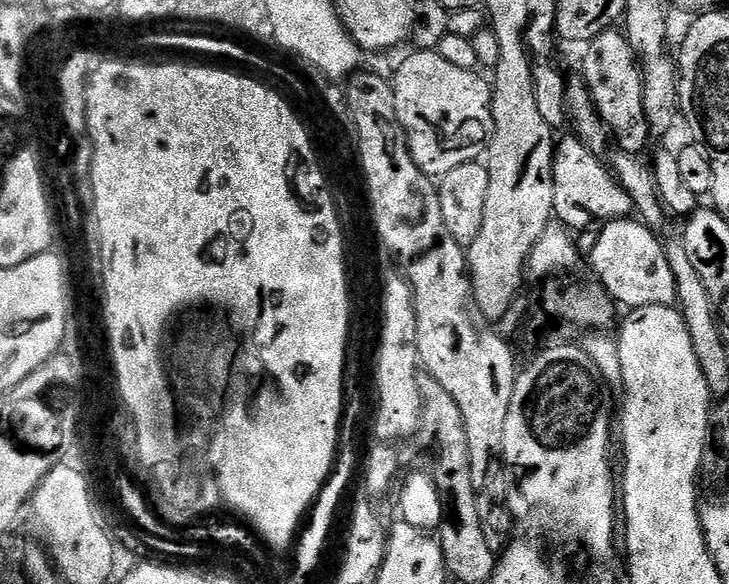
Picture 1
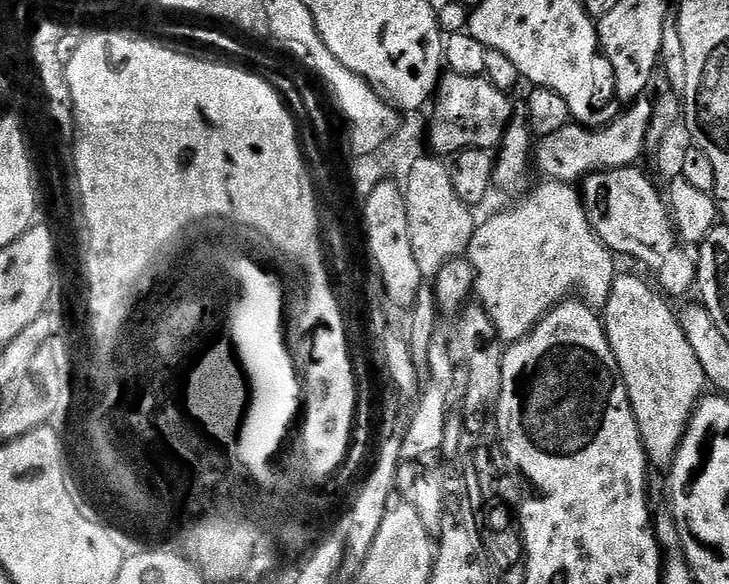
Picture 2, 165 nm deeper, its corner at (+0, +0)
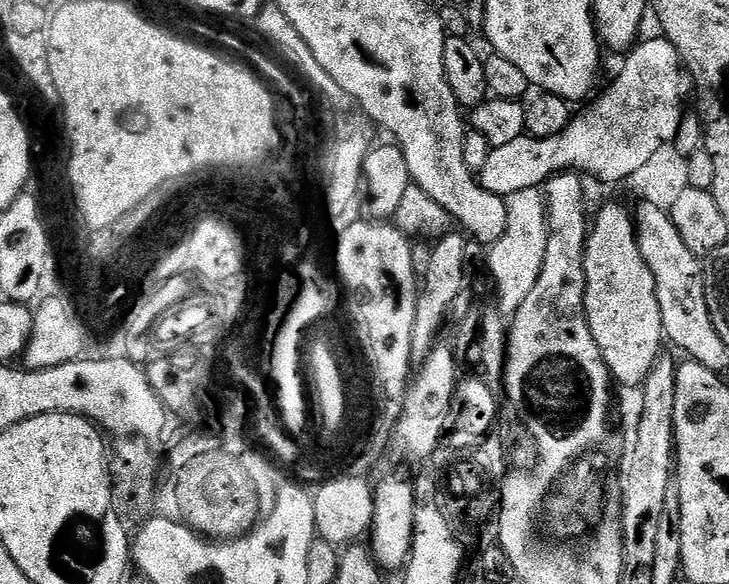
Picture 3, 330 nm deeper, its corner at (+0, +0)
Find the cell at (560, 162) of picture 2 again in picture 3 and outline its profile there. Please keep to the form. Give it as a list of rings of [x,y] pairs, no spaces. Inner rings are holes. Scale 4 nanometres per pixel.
[[[658,36],[652,40],[641,41],[631,52],[627,53],[622,70],[616,80],[590,106],[571,119],[566,129],[552,137],[535,138],[525,134],[508,142],[504,146],[493,147],[482,174],[482,186],[498,196],[511,198],[515,193],[528,189],[539,189],[551,177],[558,173],[578,171],[598,176],[602,181],[614,184],[629,181],[639,168],[645,166],[655,154],[671,145],[683,124],[686,114],[684,106],[690,98],[694,85],[687,72],[677,48],[667,40]]]

